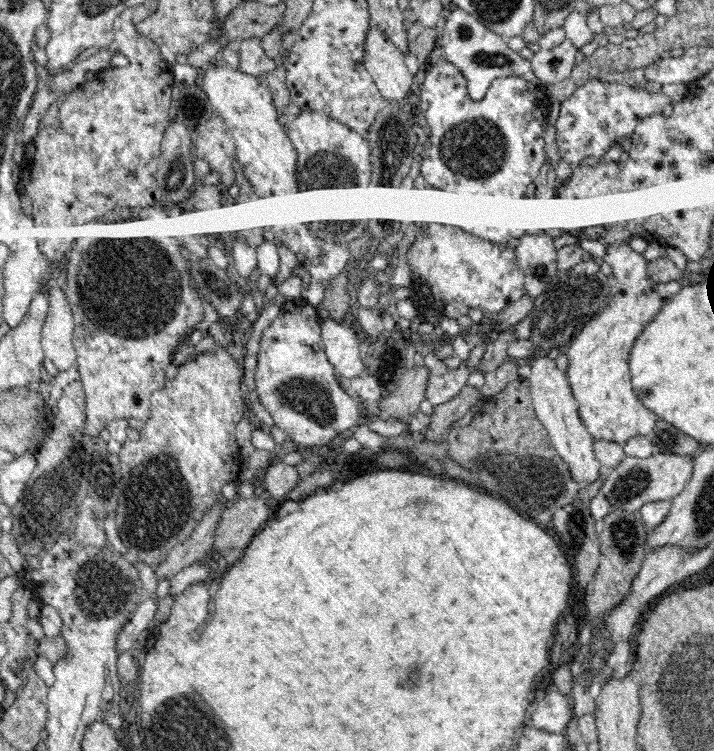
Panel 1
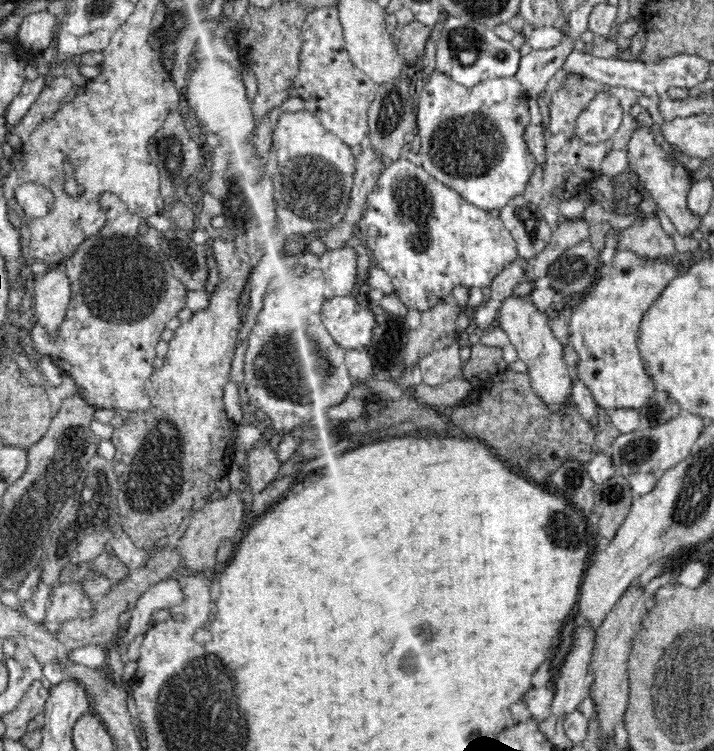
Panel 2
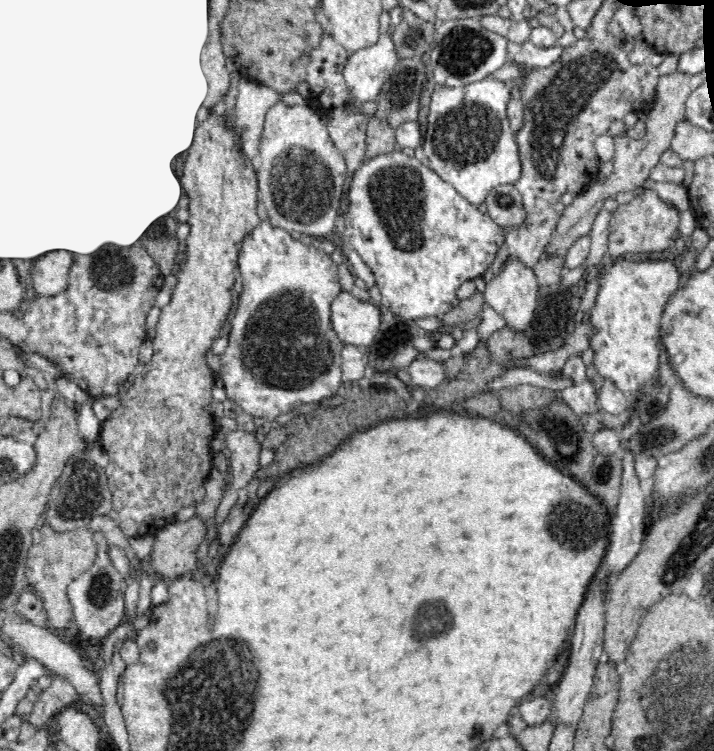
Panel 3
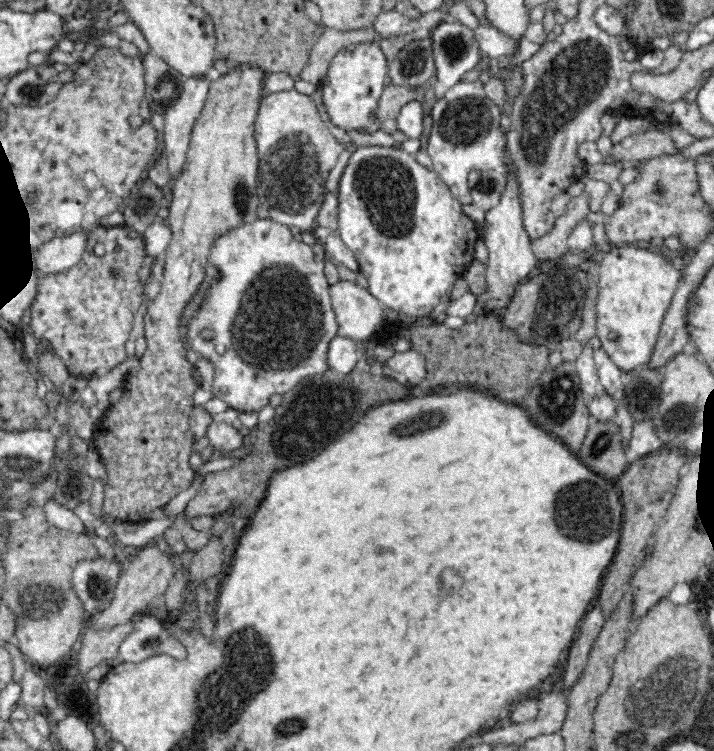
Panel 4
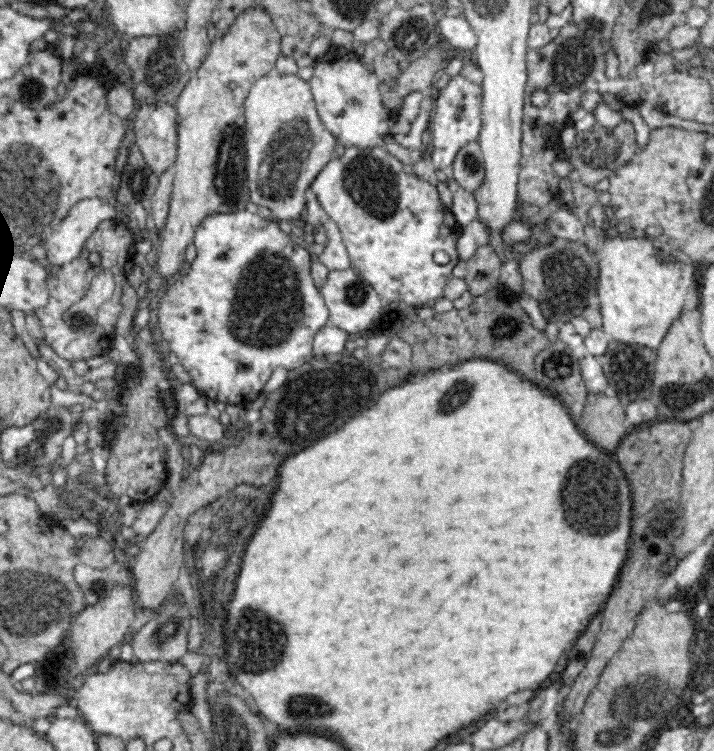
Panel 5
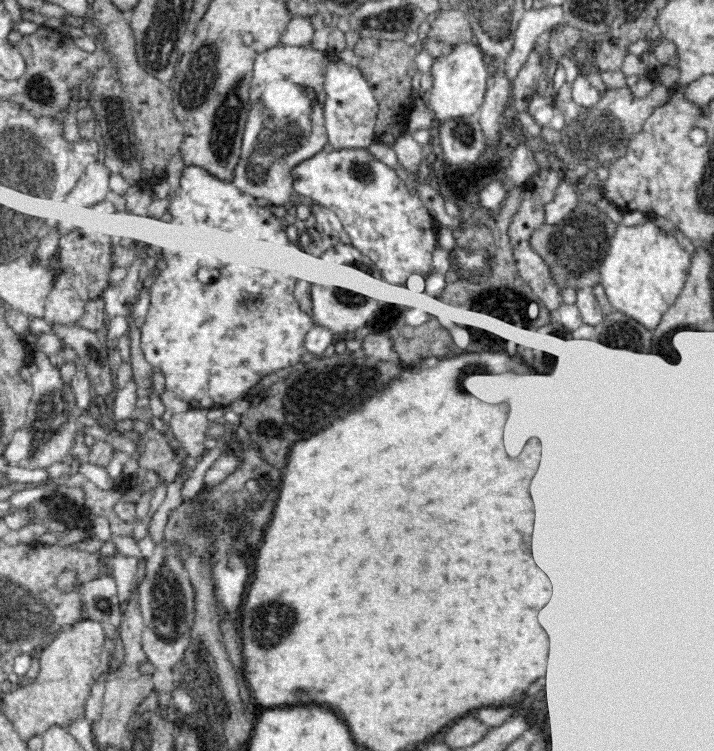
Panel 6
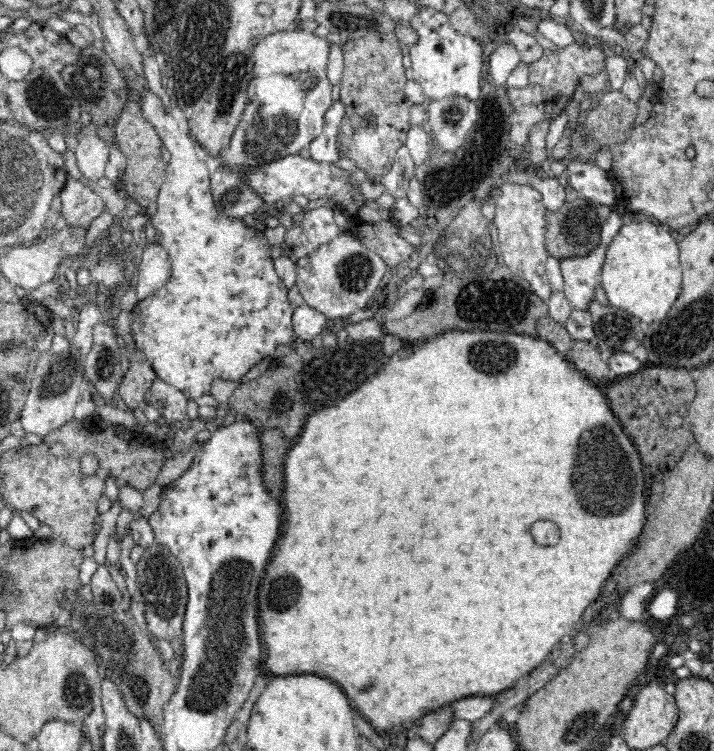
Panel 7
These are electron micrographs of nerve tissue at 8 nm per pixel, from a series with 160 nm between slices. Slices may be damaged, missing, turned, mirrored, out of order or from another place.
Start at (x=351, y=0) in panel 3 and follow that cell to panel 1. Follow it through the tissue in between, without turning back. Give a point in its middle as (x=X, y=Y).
(x=384, y=62)

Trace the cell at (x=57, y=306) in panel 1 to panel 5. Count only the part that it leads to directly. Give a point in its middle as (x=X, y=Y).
(x=65, y=243)

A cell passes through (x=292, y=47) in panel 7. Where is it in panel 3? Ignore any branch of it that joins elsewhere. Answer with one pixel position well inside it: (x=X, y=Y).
(x=301, y=173)

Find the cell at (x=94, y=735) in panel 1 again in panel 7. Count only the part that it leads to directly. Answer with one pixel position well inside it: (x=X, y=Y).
(x=59, y=740)

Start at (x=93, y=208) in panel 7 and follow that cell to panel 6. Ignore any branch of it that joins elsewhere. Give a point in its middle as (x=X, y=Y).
(x=86, y=255)

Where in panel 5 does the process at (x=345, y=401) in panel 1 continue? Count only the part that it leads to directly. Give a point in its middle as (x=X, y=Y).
(x=249, y=306)

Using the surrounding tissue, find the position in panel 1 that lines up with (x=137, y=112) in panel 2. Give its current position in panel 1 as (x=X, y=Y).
(x=134, y=91)

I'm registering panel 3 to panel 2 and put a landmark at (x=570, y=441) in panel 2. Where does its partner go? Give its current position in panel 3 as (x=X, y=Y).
(x=572, y=445)

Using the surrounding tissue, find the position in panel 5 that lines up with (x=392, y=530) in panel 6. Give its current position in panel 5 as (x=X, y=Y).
(x=394, y=524)

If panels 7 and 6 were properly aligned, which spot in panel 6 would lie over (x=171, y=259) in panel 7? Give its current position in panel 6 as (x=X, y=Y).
(x=168, y=271)

